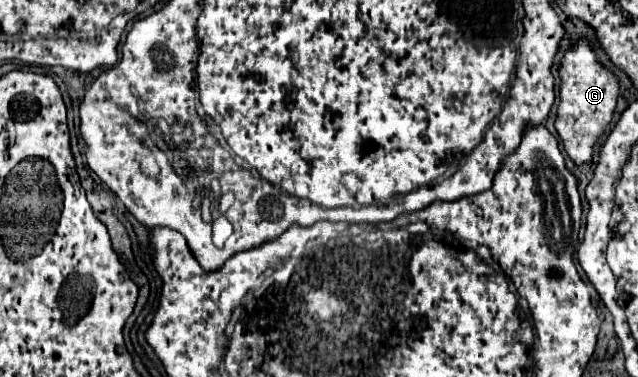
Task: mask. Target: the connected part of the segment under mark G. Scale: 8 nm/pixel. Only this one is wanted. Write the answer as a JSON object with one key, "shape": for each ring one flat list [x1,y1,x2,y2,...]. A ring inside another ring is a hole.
{"shape":[[576,39,572,47,564,53,558,65,560,73,560,103,556,109,556,131,562,139,564,151,576,165,588,163,594,151,598,137,604,133,606,125,614,115,620,81,618,77,608,71,596,57,588,39]]}

